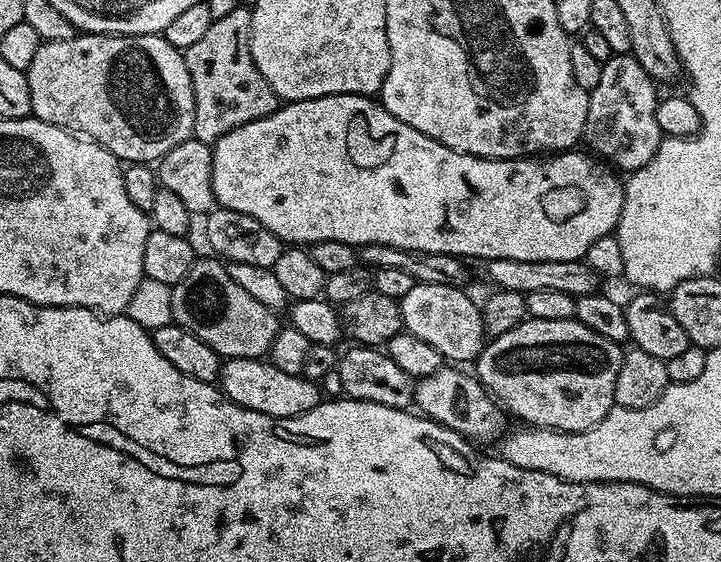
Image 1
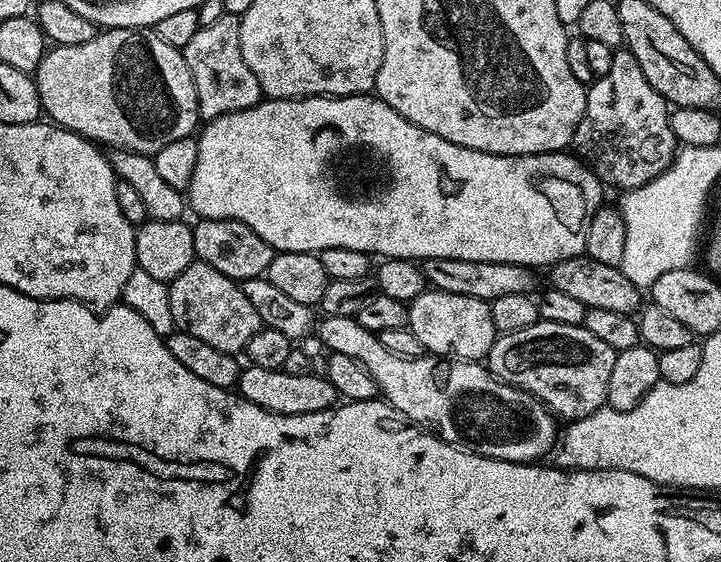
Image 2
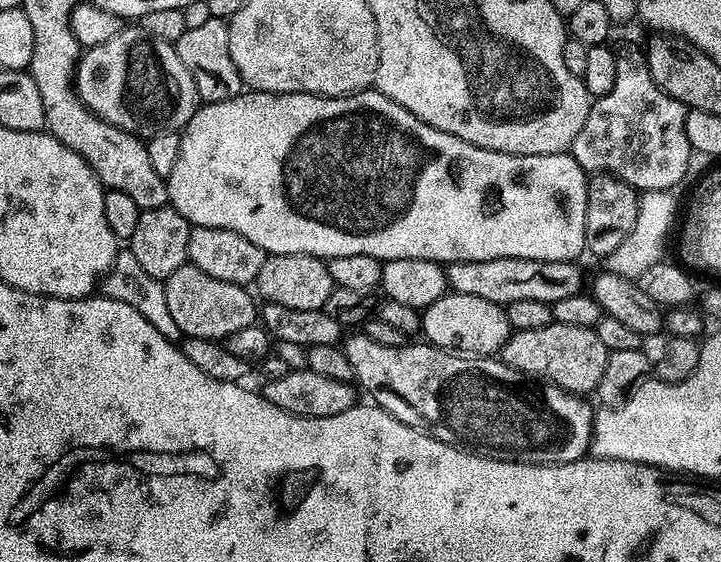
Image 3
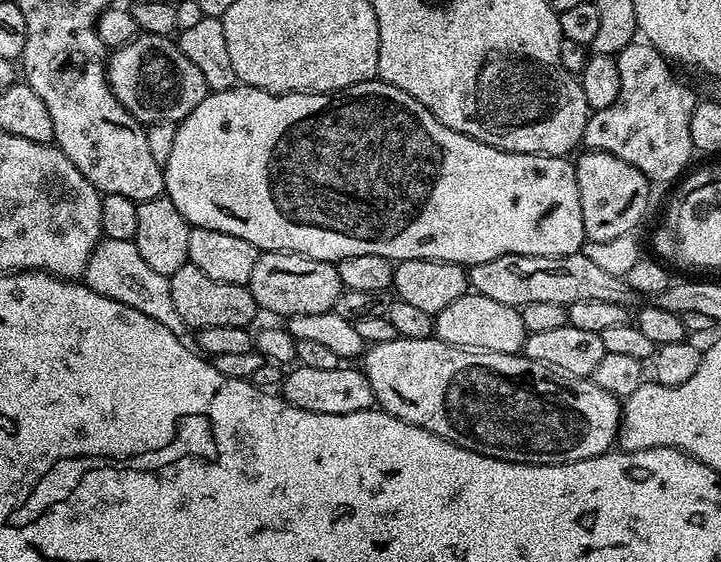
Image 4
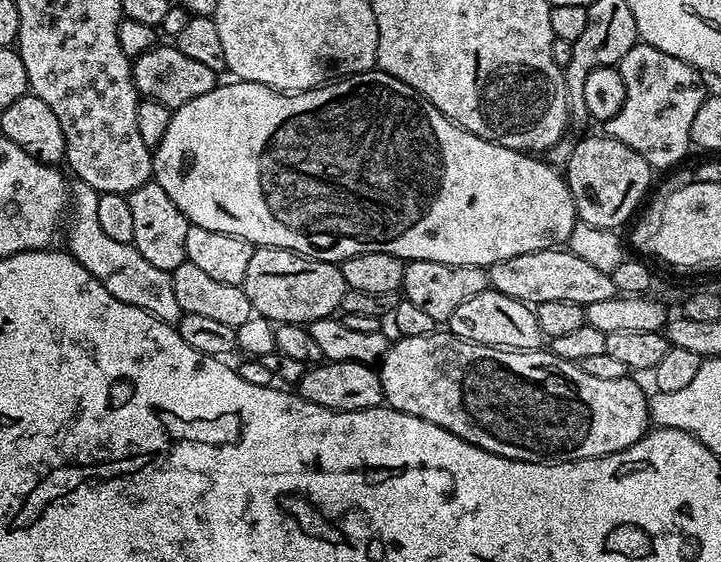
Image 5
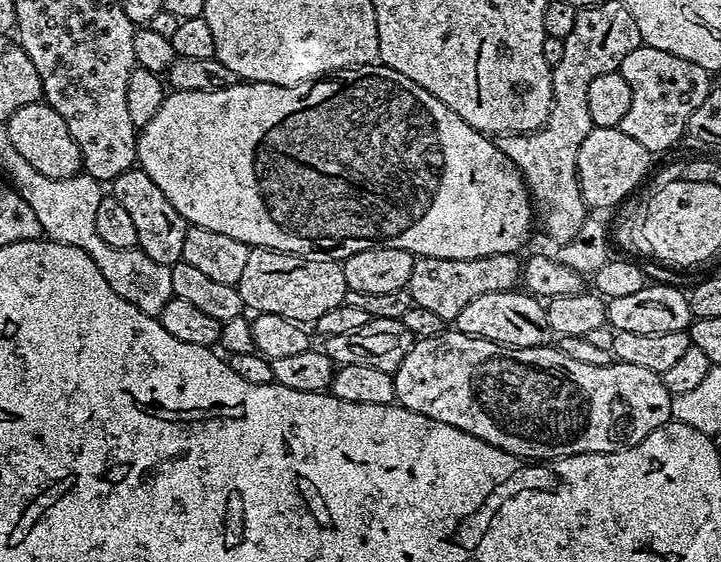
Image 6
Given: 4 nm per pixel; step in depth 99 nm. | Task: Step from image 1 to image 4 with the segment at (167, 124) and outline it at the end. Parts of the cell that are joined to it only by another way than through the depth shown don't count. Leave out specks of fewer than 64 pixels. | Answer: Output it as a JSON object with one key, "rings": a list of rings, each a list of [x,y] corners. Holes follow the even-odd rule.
{"rings":[[[139,34],[128,44],[111,53],[107,61],[108,84],[116,101],[123,106],[135,120],[147,126],[166,122],[185,120],[208,95],[206,78],[198,71],[198,66],[182,54],[179,43],[167,36]]]}

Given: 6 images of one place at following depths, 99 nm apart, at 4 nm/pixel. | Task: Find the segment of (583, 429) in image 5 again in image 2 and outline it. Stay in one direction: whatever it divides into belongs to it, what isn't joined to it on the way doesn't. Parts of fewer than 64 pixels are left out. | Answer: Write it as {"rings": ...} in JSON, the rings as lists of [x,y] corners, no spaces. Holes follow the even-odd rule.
{"rings":[[[324,316],[318,324],[318,336],[325,344],[328,352],[350,354],[350,358],[358,358],[366,370],[370,370],[370,378],[374,378],[379,395],[392,407],[404,415],[404,419],[439,436],[447,444],[463,448],[486,458],[509,460],[515,464],[540,462],[544,455],[551,453],[558,444],[558,420],[547,404],[531,396],[529,392],[515,388],[513,384],[502,382],[492,371],[480,362],[470,360],[453,360],[431,354],[406,357],[391,352],[380,341],[379,335],[356,321],[355,316],[338,318]]]}

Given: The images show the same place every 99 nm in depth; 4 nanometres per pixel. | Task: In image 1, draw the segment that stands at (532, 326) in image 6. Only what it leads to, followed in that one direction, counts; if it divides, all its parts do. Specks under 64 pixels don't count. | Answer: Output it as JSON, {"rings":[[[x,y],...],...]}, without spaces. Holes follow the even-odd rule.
{"rings":[[[416,283],[399,300],[404,331],[414,334],[414,338],[422,338],[422,342],[429,346],[434,346],[434,350],[438,350],[438,354],[442,354],[445,361],[476,361],[486,343],[484,323],[480,304],[472,301],[466,293],[464,288],[455,288],[449,284],[430,286]]]}

